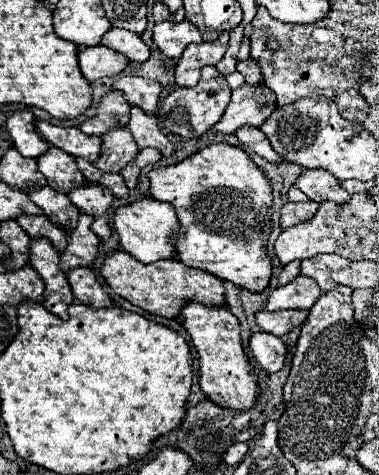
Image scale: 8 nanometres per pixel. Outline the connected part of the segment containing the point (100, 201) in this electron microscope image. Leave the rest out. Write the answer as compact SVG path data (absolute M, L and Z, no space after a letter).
M83 184L79 188L73 188L67 192L69 200L81 210L93 216L93 224L91 230L99 236L99 238L109 238L111 230L109 230L109 222L107 222L107 214L109 214L109 206L113 202L113 194L103 188L101 184Z

